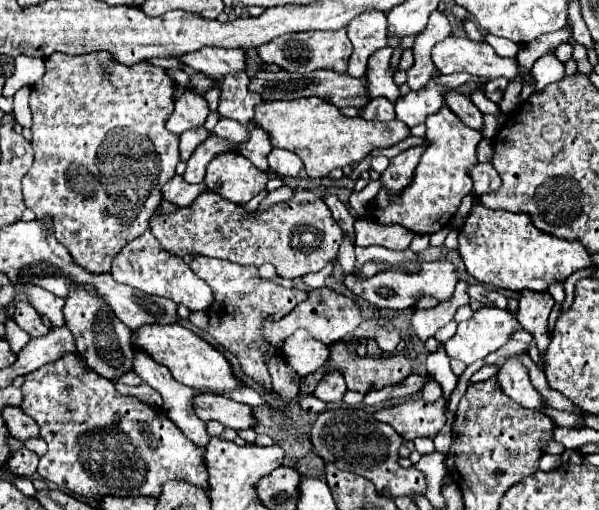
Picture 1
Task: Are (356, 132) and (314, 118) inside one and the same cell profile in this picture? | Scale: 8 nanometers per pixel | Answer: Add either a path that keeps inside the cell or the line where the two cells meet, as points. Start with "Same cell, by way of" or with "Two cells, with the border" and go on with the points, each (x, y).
Same cell, by way of (335, 121)

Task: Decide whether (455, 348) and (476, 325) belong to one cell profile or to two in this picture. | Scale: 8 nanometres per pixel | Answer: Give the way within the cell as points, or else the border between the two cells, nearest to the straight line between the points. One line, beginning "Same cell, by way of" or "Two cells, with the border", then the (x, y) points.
Same cell, by way of (470, 341)

